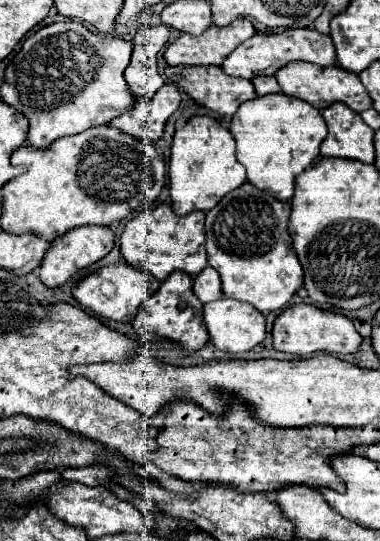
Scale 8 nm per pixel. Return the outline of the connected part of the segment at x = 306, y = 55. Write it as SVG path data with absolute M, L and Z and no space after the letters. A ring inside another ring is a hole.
M289 29L283 34L261 34L257 32L253 38L249 38L245 44L241 44L225 62L223 62L223 72L227 72L229 76L237 76L237 78L247 78L253 80L255 76L273 76L279 68L287 66L289 62L313 62L317 66L333 66L337 64L335 60L335 46L331 42L331 36L321 34L315 29ZM303 32L303 40L291 38L296 33Z

